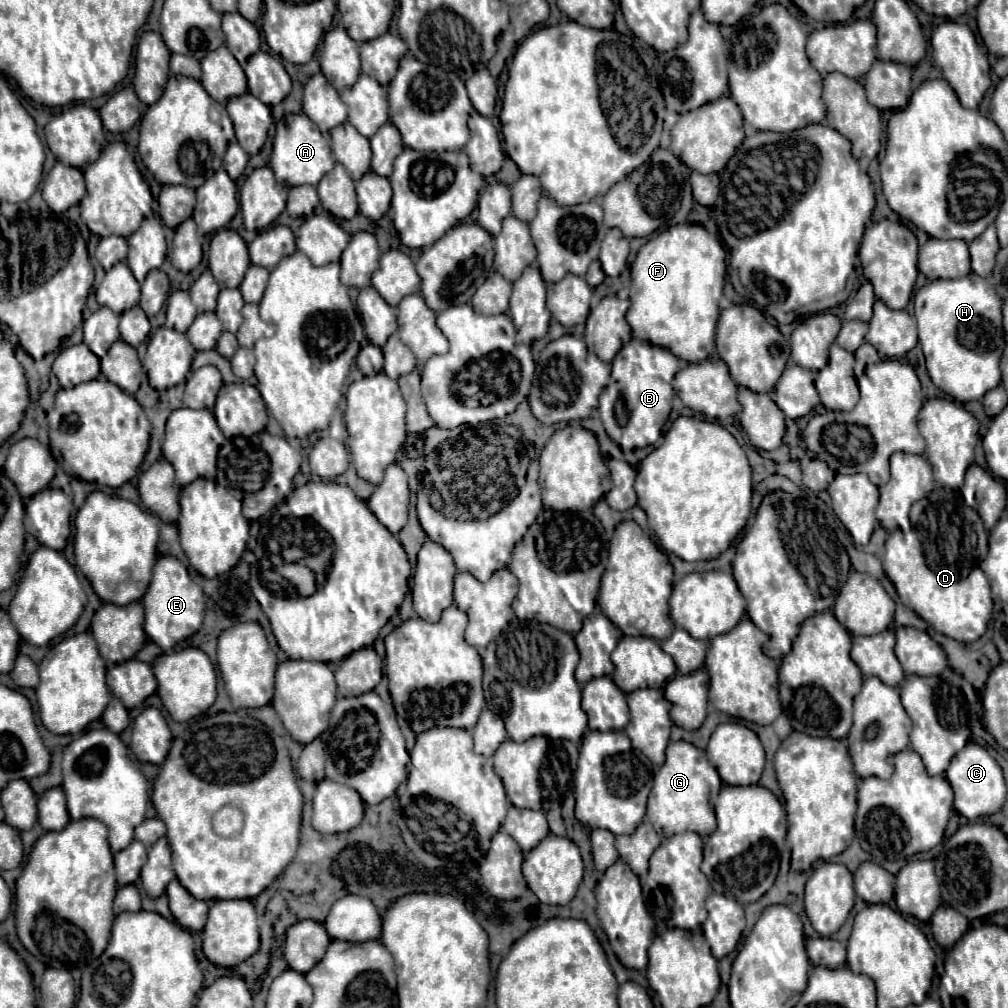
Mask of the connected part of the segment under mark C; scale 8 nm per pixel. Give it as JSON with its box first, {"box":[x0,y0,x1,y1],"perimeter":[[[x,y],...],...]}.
{"box":[945,743,1007,819],"perimeter":[[[977,743],[965,745],[965,749],[961,749],[957,757],[953,757],[949,769],[945,771],[945,777],[955,791],[955,809],[967,819],[977,819],[981,815],[997,813],[1005,803],[1007,787],[1003,779],[1003,771],[999,763]]]}

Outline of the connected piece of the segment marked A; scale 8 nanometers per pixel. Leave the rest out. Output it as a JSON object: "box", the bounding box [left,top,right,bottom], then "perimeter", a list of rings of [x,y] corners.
{"box":[269,113,335,187],"perimeter":[[[305,113],[285,115],[277,123],[277,133],[275,133],[275,141],[273,141],[273,153],[271,153],[269,167],[273,169],[279,183],[289,185],[289,187],[317,185],[321,181],[321,177],[325,173],[329,173],[329,169],[333,169],[333,165],[335,165],[335,159],[333,159],[329,143],[325,141],[325,137],[317,129],[317,125],[313,125],[313,121],[309,121],[309,117],[305,117]]]}

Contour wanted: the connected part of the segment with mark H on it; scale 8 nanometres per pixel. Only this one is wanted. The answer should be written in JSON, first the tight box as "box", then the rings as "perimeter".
{"box":[915,273,1005,403],"perimeter":[[[969,273],[967,277],[953,281],[937,279],[927,283],[915,295],[915,319],[919,329],[919,343],[927,359],[927,371],[931,375],[931,381],[943,393],[959,403],[981,401],[989,389],[995,389],[1001,383],[999,359],[1005,347],[1005,339],[1001,333],[1001,299],[987,279]]]}

